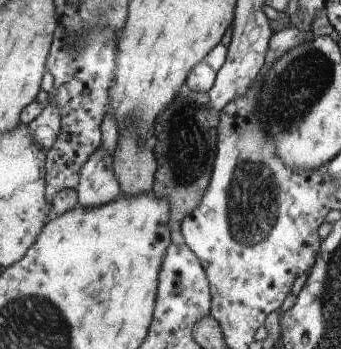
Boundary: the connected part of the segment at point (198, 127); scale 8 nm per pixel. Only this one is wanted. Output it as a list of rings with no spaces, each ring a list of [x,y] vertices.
[[[185,87],[158,118],[152,144],[158,162],[153,193],[170,202],[170,228],[180,232],[182,221],[202,204],[213,177],[221,113],[210,107],[210,94]]]

